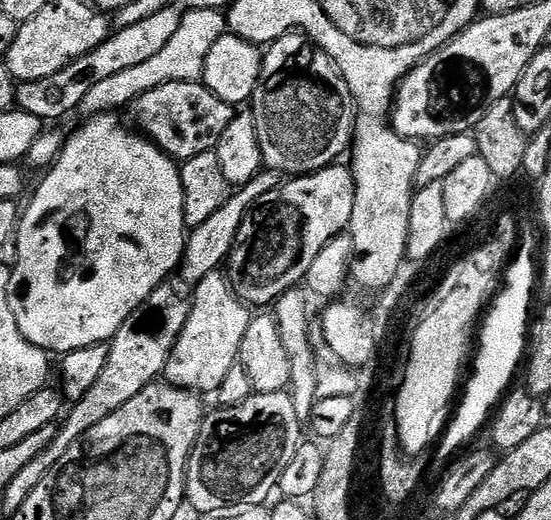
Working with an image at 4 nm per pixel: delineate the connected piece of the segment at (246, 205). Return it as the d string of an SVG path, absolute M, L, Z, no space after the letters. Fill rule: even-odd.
M262 170L260 175L256 175L245 187L238 187L230 194L229 199L223 205L223 209L218 209L203 225L192 228L188 232L185 240L185 252L181 258L179 276L188 285L196 285L207 277L207 273L218 270L228 260L231 249L235 245L235 237L239 233L239 225L243 223L243 217L257 204L259 197L263 193L271 193L271 189L279 186L278 172L273 170Z

